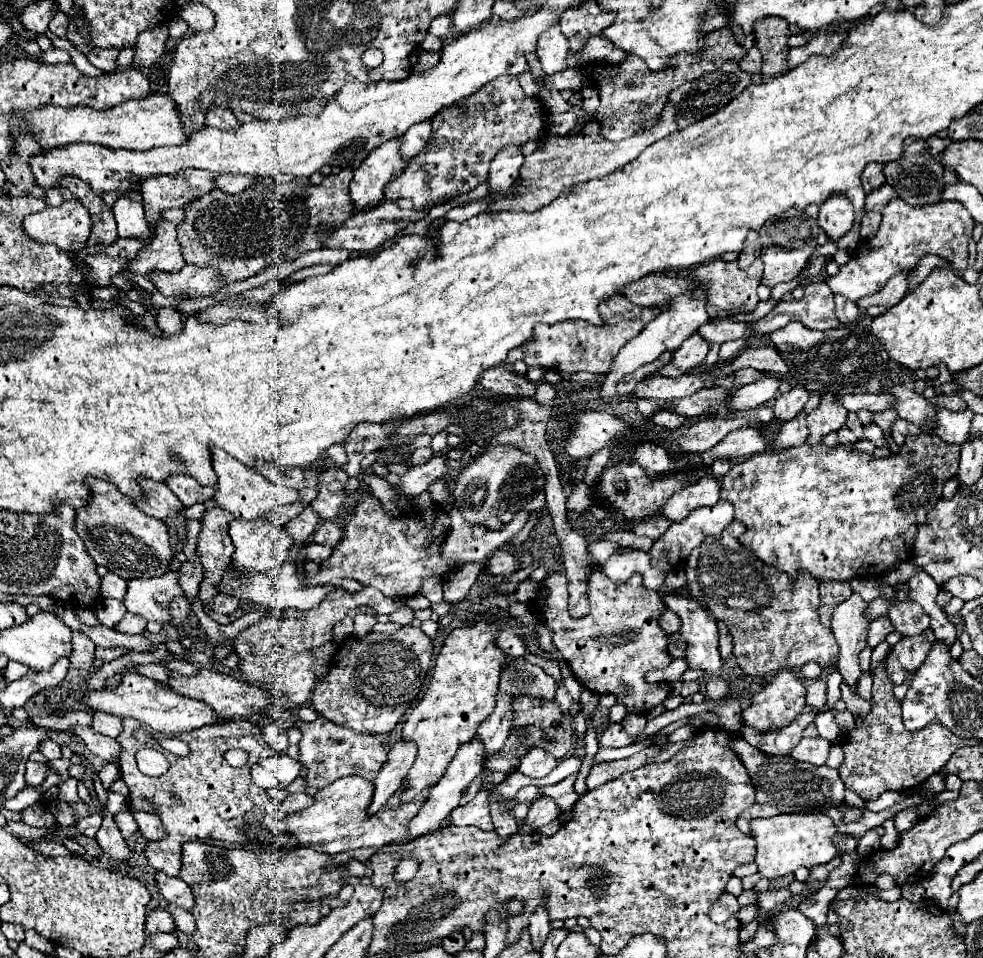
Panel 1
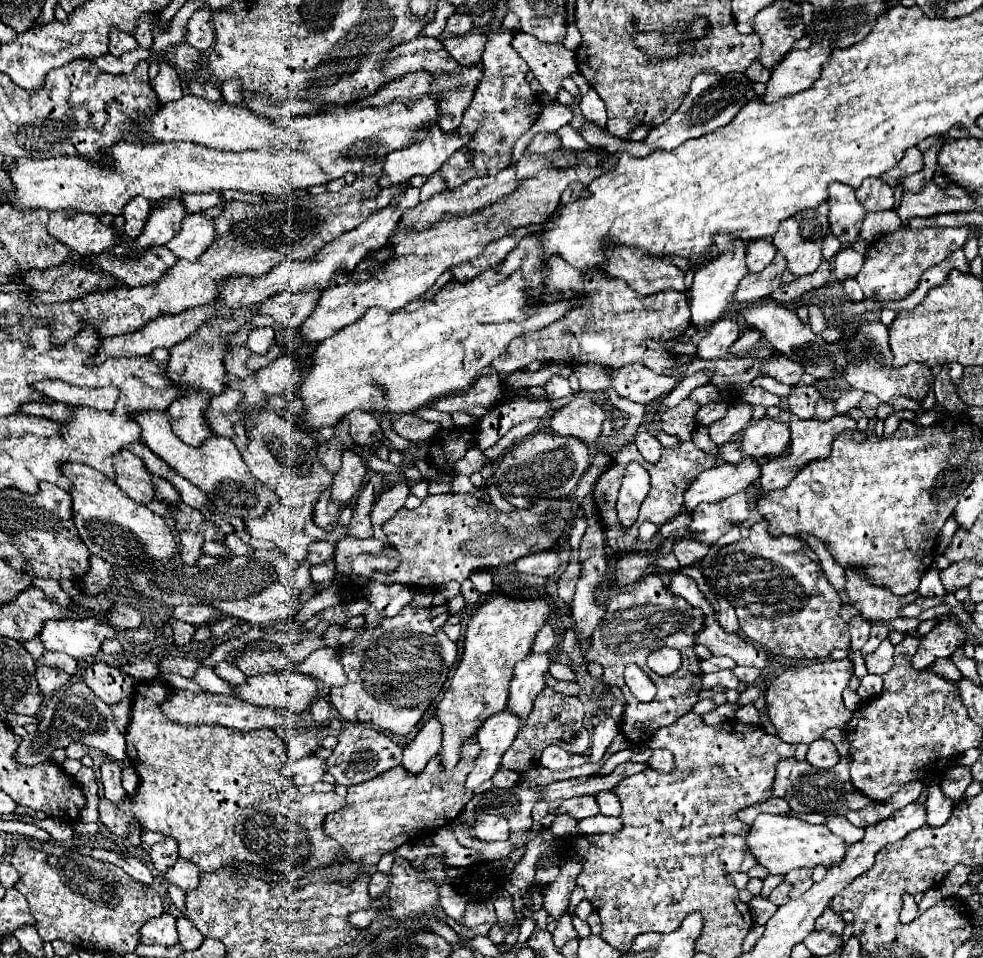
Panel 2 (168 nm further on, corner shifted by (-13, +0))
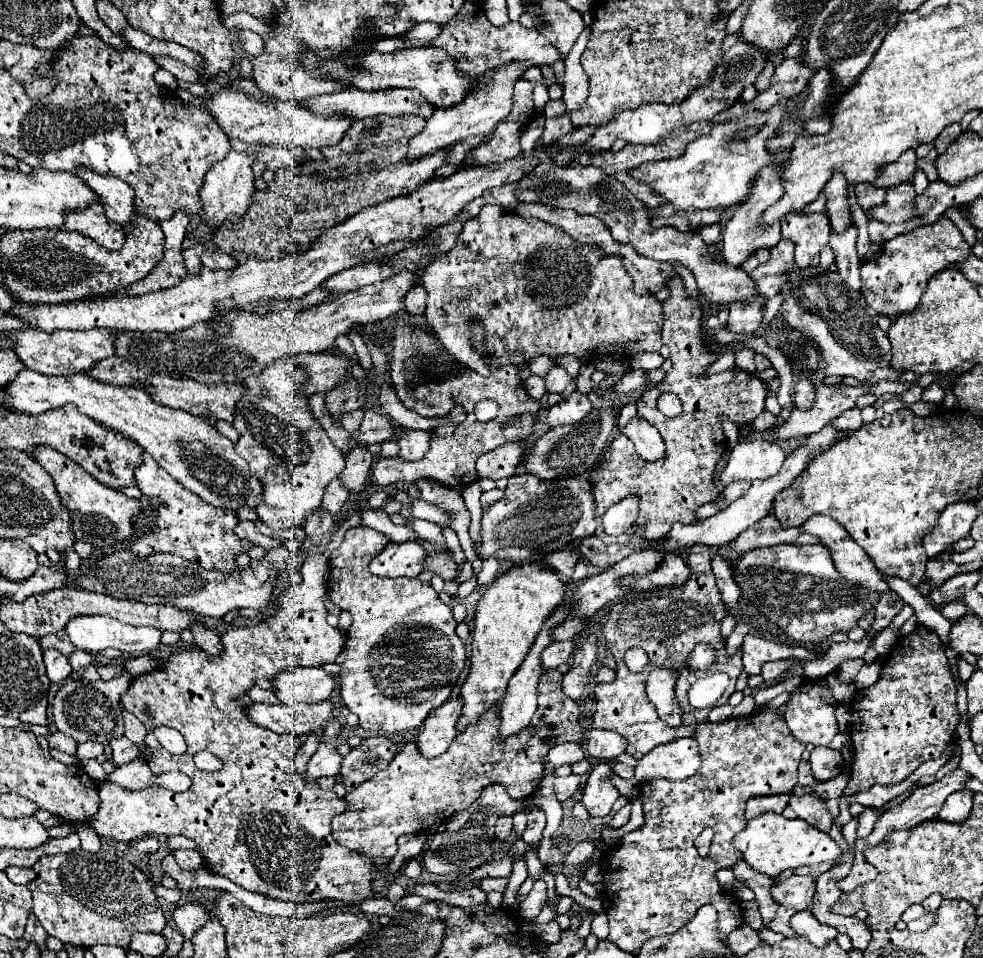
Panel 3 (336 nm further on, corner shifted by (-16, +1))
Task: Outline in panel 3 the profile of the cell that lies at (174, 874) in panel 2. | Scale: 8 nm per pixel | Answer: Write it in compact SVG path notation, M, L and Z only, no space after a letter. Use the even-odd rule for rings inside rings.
M172 850L176 862L184 870L198 870L202 868L202 856L196 854L196 850Z

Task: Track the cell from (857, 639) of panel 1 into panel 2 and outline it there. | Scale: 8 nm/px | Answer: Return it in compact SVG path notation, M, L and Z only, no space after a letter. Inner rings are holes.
M847 569L847 587L845 589L849 595L849 603L859 611L859 615L867 623L881 623L881 621L899 618L899 609L907 603L913 603L919 597L917 591L913 591L905 597L897 597L885 587L871 585L853 569Z

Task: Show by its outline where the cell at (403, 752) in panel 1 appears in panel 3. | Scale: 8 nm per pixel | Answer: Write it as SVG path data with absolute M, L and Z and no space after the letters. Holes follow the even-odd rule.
M456 696L428 714L420 734L416 736L416 744L420 746L424 758L434 758L444 750L448 750L448 746L458 734L456 722L460 718L460 710L462 710L462 702Z

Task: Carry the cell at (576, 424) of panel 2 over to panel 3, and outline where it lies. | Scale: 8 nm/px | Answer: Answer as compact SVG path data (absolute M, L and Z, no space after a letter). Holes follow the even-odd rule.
M574 392L570 398L548 408L548 424L558 426L558 424L580 422L590 412L590 408L592 408L592 404L590 404L588 396Z

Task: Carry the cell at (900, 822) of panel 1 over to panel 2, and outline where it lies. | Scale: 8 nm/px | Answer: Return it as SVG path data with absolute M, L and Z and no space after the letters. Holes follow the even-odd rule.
M929 785L925 809L927 809L927 825L943 825L945 819L949 819L951 815L953 801L941 793L939 785Z

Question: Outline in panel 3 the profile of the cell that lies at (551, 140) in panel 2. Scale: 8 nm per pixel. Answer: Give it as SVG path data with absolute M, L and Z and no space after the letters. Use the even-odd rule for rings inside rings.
M568 114L556 116L556 118L548 118L544 124L544 132L542 132L542 142L556 142L560 136L572 132L574 126L570 122Z

